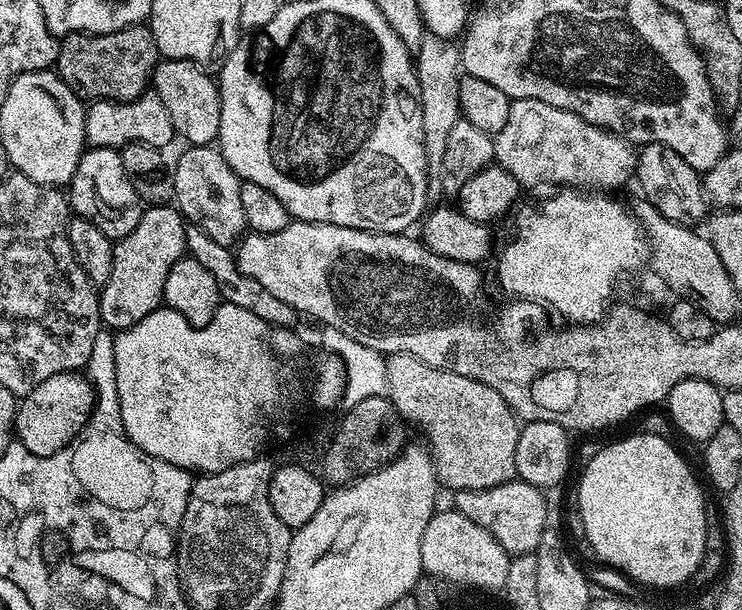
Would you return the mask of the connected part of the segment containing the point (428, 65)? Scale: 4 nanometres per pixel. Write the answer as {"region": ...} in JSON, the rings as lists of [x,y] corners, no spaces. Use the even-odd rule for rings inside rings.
{"region":[[[425,34],[420,48],[414,52],[416,77],[422,102],[422,136],[426,146],[426,162],[429,169],[439,169],[446,151],[446,142],[454,122],[462,119],[460,114],[460,82],[462,68],[460,49],[451,39]]]}

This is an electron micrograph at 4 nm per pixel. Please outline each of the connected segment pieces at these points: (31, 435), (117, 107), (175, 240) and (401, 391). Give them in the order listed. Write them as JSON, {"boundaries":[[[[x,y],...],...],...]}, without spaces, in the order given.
{"boundaries":[[[[79,371],[54,374],[54,378],[46,378],[42,386],[34,386],[34,390],[30,390],[17,403],[15,439],[35,456],[58,454],[58,450],[71,444],[83,433],[95,402],[96,394],[87,375]]],[[[145,91],[137,100],[93,100],[86,108],[86,141],[93,148],[125,148],[127,144],[149,144],[161,150],[174,139],[166,105],[156,91]]],[[[167,203],[148,206],[140,213],[138,226],[130,230],[122,239],[114,244],[114,266],[110,270],[110,278],[102,285],[98,292],[100,302],[100,319],[109,329],[123,330],[142,322],[146,314],[150,314],[155,308],[161,307],[164,298],[166,278],[170,274],[170,266],[174,262],[185,259],[186,256],[186,220],[175,207]]],[[[401,352],[389,355],[388,391],[386,393],[395,406],[401,420],[409,425],[417,424],[424,431],[426,447],[432,453],[432,465],[436,468],[436,479],[441,485],[452,488],[453,493],[462,490],[490,490],[490,486],[502,486],[517,479],[514,466],[514,450],[518,450],[521,425],[502,394],[481,380],[459,376],[456,372],[443,368],[432,368],[413,356]]]]}

